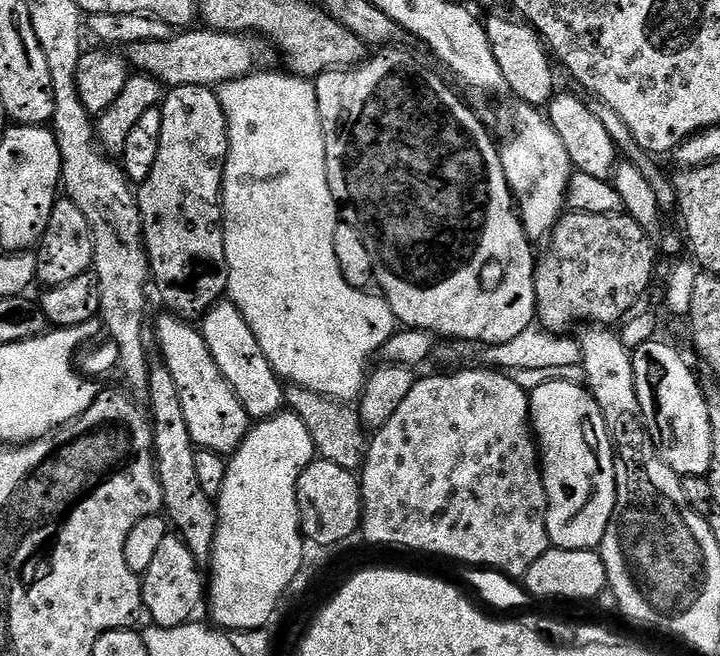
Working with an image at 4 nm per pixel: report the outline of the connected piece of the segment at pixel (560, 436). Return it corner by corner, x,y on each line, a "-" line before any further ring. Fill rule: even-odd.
548,378
545,384
540,384
536,389
531,389
530,395
528,397
528,415
530,417
530,423
532,425
532,430
536,438
536,443
538,445
538,455
540,458
540,467
544,474
544,489
546,490
546,498
548,499
548,509
546,510
546,530
548,531
548,543
553,548
565,548
566,550
586,550
587,548
596,550
599,549
602,538
606,534
606,530
610,526
612,521
612,515
614,514
614,506
616,505
616,454
612,446
612,435
606,430
606,422
602,418
602,410
598,410
598,402
592,397
592,393
588,391
587,387
583,383
571,384
568,380
552,380
556,378

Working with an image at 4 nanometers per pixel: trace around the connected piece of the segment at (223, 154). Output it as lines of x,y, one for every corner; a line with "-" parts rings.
187,84
172,88
163,97
159,105
162,114
162,142
158,142
158,159
154,162
154,170
150,170
150,178
146,178
138,188
138,203
140,205
140,221
144,227
144,246
148,250
148,267
154,288
160,291
160,300
165,304
171,315
179,316
189,322
199,321
215,304
225,299
228,291
228,267
226,266
226,246
224,245
224,167
228,161
228,123
222,110
219,95
211,87
202,84

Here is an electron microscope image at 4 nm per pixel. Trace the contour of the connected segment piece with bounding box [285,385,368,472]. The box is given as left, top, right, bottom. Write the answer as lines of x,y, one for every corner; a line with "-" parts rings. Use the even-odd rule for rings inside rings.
296,385
285,391
285,405
305,423
321,459
351,472
363,467
367,456
368,438
360,420
360,413
353,405

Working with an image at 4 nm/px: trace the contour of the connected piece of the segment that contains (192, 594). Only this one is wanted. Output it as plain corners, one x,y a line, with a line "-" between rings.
170,532
162,538
160,549
157,549
148,571
143,573
141,592
147,615
159,628
173,628
191,621
191,616
199,604
203,603
206,594
206,580
200,572
201,563
194,558
179,533

